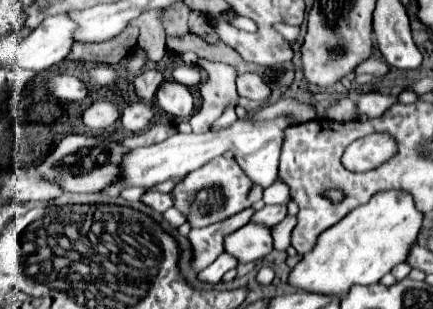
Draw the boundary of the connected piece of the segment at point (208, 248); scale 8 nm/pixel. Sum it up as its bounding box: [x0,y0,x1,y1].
[188,209,254,273]

